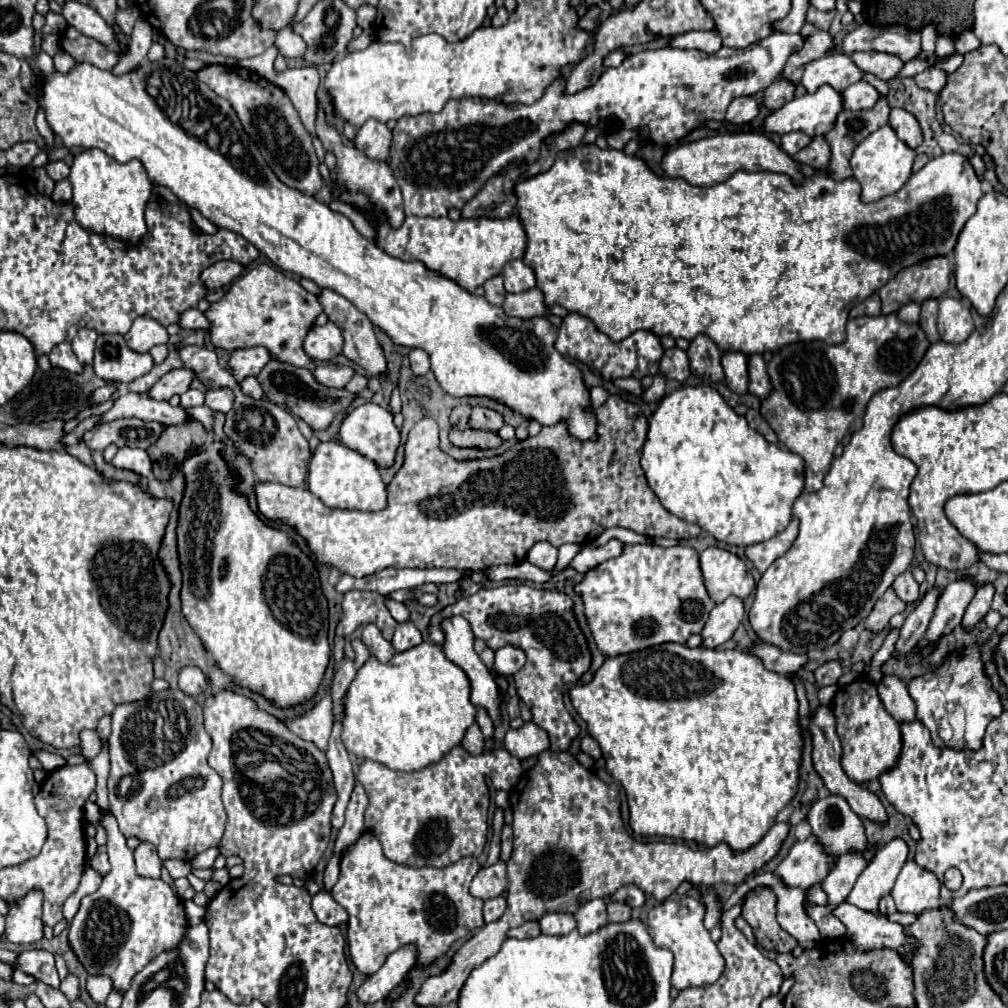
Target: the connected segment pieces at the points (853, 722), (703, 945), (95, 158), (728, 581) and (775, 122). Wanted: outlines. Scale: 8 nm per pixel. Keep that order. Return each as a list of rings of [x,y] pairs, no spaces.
[[[859,678],[853,684],[839,688],[837,696],[833,698],[831,710],[837,718],[837,734],[843,746],[841,766],[853,782],[863,784],[877,780],[881,774],[889,772],[893,764],[897,764],[901,754],[901,724],[893,720],[893,716],[889,716],[873,682]]]
[[[691,896],[681,900],[665,900],[663,904],[649,910],[647,928],[653,942],[657,944],[657,948],[667,948],[675,956],[671,984],[677,990],[691,986],[709,986],[723,974],[725,960],[719,954],[715,942],[711,940],[707,928],[703,926],[703,914],[705,914],[703,902]]]
[[[91,148],[83,154],[75,156],[71,166],[69,182],[73,186],[73,208],[75,220],[89,232],[97,232],[103,236],[113,236],[117,240],[125,240],[125,244],[141,244],[147,226],[145,226],[145,206],[153,196],[153,184],[149,182],[141,162],[131,160],[127,164],[119,164],[109,158],[103,150]]]
[[[707,548],[701,552],[701,570],[709,596],[719,604],[729,596],[745,600],[755,588],[745,562],[721,548]]]
[[[825,84],[817,92],[793,98],[781,110],[775,110],[765,120],[765,130],[777,134],[799,130],[807,136],[825,136],[833,128],[841,110],[841,94]]]

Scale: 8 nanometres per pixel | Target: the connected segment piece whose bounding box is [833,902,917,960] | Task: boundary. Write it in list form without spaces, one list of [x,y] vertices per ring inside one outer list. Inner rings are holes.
[[[841,902],[833,912],[847,928],[847,938],[853,940],[855,948],[861,952],[873,948],[893,948],[905,960],[911,960],[917,948],[917,940],[905,932],[905,926],[899,922],[891,922],[883,914],[873,914],[859,910],[853,904]]]

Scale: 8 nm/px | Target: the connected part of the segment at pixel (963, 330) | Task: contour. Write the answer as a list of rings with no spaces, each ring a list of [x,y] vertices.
[[[943,298],[939,300],[939,316],[937,316],[937,330],[943,342],[961,344],[969,338],[975,330],[971,310],[963,306],[957,298]]]

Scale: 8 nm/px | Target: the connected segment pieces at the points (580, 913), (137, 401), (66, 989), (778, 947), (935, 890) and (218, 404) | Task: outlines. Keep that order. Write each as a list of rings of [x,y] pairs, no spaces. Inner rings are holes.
[[[589,900],[589,902],[585,902],[575,912],[575,920],[577,920],[577,930],[583,936],[589,934],[589,932],[599,930],[601,926],[607,924],[607,906],[605,906],[605,900]]]
[[[127,392],[125,396],[121,396],[115,406],[105,412],[97,424],[103,422],[111,422],[117,418],[139,418],[139,420],[157,420],[165,426],[173,426],[173,424],[185,424],[185,420],[193,420],[187,410],[183,410],[181,406],[173,408],[169,402],[159,402],[149,398],[147,394],[135,394],[135,392]]]
[[[69,974],[65,980],[61,980],[59,990],[67,996],[67,1000],[77,1000],[79,998],[79,980]]]
[[[765,886],[755,888],[745,896],[741,916],[749,922],[755,940],[761,946],[773,952],[791,952],[797,946],[797,940],[779,926],[775,918],[777,914],[775,904],[777,904],[777,896],[773,894],[771,888]]]
[[[909,860],[897,876],[897,882],[891,890],[897,912],[921,914],[941,906],[939,898],[939,880],[933,872],[921,868],[915,860]]]
[[[229,388],[209,390],[205,394],[205,406],[209,406],[213,412],[229,412],[233,406],[233,392]]]

